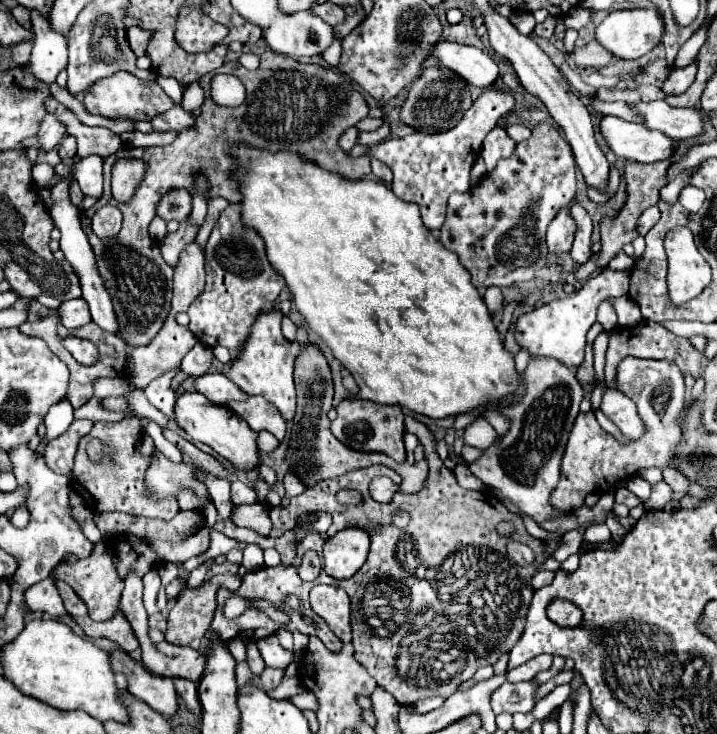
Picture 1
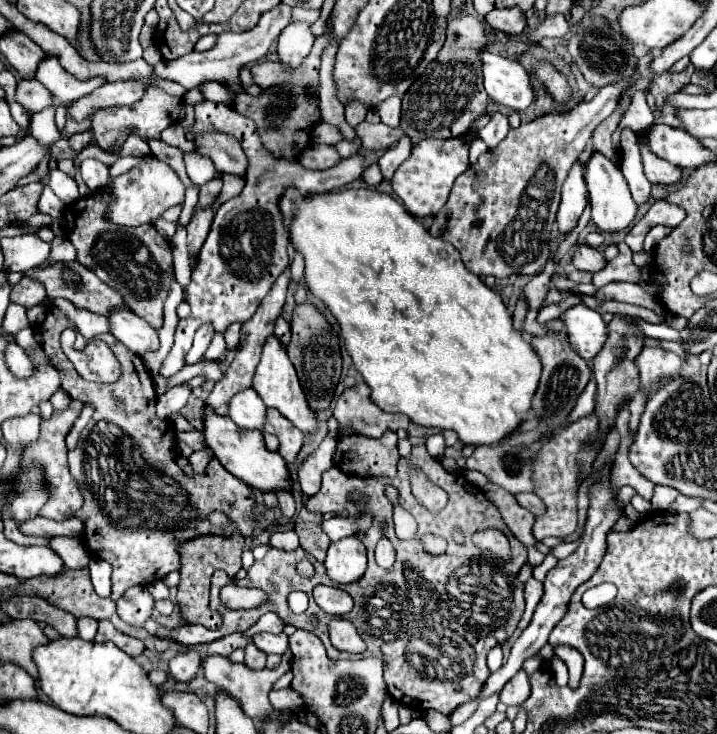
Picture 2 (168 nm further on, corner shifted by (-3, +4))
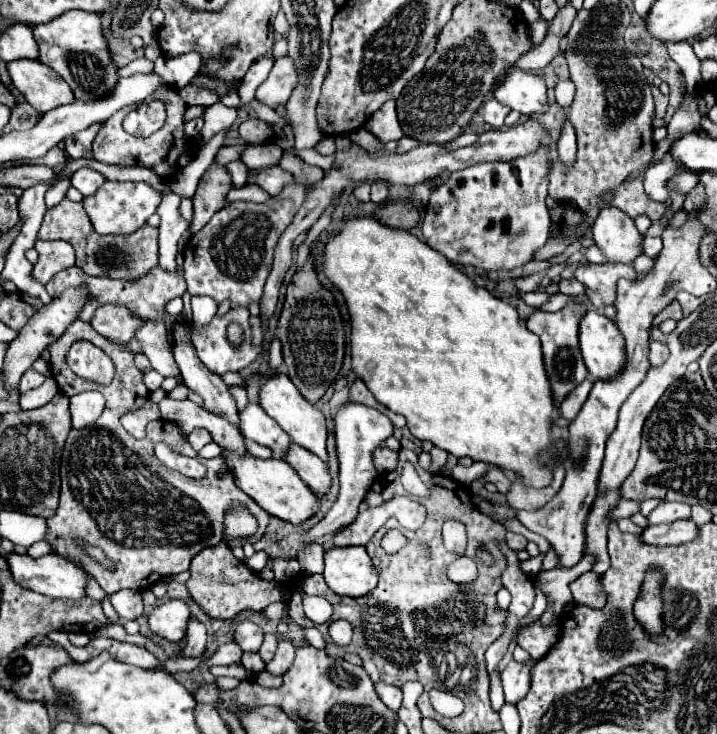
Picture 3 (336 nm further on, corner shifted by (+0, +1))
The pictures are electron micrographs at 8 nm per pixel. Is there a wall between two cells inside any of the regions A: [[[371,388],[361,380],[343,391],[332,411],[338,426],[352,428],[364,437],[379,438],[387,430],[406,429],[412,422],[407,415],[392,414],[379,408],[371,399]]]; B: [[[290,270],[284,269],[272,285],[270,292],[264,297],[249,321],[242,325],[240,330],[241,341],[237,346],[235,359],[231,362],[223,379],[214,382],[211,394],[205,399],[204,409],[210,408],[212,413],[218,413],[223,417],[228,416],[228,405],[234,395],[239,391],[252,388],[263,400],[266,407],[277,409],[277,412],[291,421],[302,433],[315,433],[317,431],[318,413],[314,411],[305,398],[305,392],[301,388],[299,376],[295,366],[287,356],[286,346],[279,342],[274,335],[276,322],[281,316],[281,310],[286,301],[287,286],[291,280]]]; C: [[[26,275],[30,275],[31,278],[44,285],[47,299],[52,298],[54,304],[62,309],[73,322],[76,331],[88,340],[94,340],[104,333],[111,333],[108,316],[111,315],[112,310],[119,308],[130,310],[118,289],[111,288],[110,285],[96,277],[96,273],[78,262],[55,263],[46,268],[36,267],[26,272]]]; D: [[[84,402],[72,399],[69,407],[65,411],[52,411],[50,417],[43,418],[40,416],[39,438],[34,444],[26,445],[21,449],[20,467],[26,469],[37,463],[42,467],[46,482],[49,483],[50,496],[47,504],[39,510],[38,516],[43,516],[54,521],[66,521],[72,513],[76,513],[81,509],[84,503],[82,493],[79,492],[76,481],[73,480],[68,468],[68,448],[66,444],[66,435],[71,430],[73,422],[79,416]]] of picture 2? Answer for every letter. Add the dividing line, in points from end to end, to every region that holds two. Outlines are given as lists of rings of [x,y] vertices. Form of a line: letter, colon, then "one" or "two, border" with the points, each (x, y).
A: one
B: two, border (273, 335), (262, 346), (258, 363), (252, 376), (252, 387)
C: two, border (53, 299), (62, 297), (76, 308), (84, 308), (87, 311), (107, 317)
D: one

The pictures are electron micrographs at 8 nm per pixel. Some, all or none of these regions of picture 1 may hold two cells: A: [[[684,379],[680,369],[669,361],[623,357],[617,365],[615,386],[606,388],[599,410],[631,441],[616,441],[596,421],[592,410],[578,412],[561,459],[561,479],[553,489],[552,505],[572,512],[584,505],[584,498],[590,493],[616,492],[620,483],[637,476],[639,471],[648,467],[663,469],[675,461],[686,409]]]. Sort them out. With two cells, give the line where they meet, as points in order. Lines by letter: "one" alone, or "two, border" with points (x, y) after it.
A: two, border (613, 387), (625, 394), (633, 402), (643, 425), (643, 433), (631, 440)

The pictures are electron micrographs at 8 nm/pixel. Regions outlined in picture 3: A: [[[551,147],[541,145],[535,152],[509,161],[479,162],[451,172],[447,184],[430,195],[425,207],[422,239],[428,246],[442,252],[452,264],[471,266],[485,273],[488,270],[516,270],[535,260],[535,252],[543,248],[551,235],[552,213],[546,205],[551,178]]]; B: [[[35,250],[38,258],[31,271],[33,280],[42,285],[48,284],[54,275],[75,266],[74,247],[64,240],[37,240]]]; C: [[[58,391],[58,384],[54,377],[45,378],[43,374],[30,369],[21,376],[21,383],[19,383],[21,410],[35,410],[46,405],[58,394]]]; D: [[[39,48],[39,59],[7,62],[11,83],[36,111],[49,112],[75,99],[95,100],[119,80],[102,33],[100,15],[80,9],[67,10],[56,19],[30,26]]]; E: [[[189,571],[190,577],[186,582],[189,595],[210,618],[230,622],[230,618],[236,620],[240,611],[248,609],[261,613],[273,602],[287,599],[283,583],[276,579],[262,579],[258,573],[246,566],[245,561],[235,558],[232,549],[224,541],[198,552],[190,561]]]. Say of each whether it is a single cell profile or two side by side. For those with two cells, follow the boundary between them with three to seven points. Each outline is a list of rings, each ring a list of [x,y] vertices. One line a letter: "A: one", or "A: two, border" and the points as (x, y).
A: one
B: one
C: two, border (45, 378), (37, 387), (20, 394)
D: two, border (39, 58), (67, 83), (75, 98)
E: one

